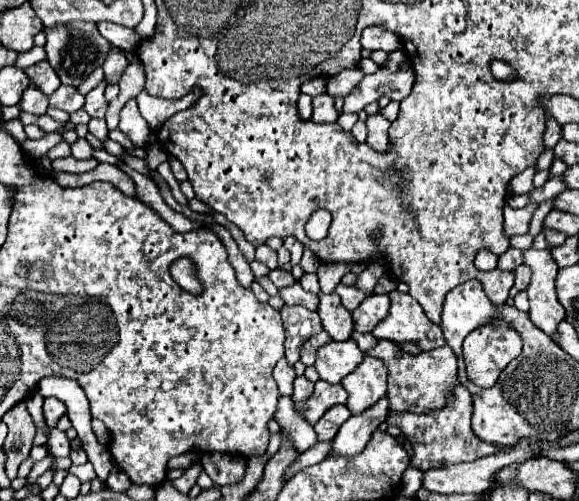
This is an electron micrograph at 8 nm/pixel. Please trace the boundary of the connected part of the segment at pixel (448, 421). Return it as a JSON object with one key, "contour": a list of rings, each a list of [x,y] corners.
{"contour":[[[456,386],[456,390],[446,400],[446,406],[442,410],[430,410],[424,414],[398,412],[398,414],[390,414],[386,422],[390,426],[402,428],[404,436],[412,442],[412,448],[414,448],[412,464],[418,466],[420,470],[430,470],[430,468],[440,468],[448,464],[470,462],[470,460],[476,460],[476,458],[482,458],[482,456],[488,456],[500,450],[500,446],[486,444],[476,438],[476,434],[470,428],[470,418],[472,418],[470,392],[464,386]]]}

